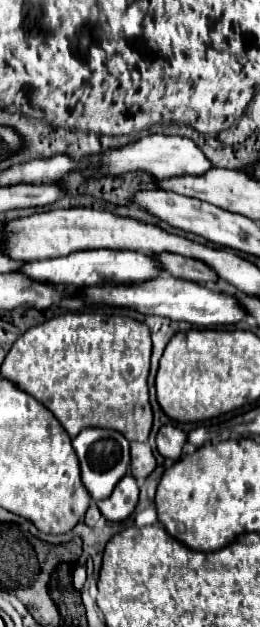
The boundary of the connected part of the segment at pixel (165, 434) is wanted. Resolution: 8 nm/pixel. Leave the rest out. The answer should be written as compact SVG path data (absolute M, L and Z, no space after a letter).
M163 425L157 433L157 451L165 459L177 461L181 457L185 441L187 441L187 435L181 429L177 429L173 425Z

